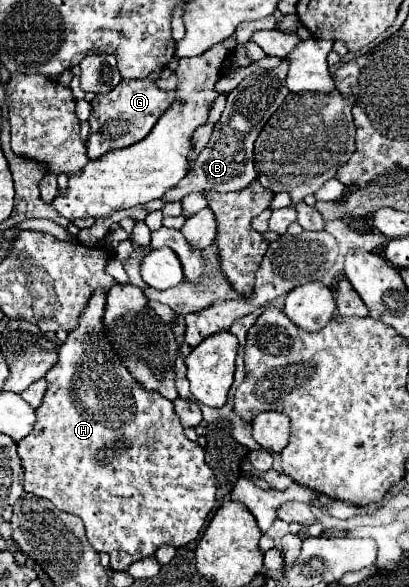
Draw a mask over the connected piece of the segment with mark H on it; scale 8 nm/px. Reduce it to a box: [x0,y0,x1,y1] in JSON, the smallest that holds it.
[17,289,217,571]

